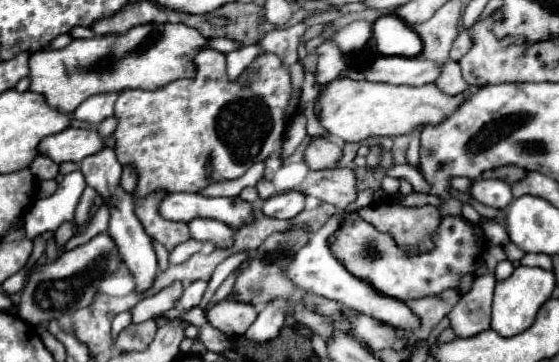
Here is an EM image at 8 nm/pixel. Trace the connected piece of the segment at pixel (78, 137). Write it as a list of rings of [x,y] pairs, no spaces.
[[[65,129],[53,135],[47,135],[37,145],[37,153],[53,159],[55,163],[81,161],[87,155],[97,153],[103,147],[103,139],[95,129]]]

